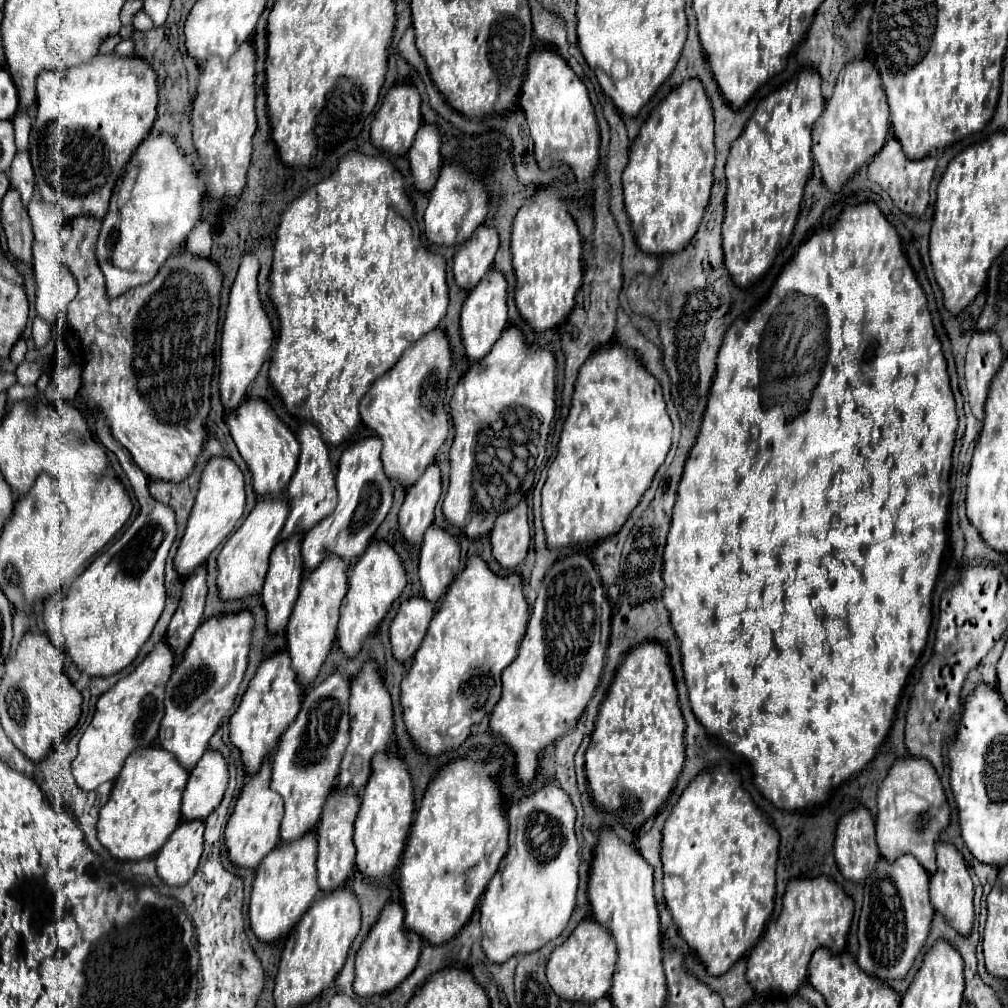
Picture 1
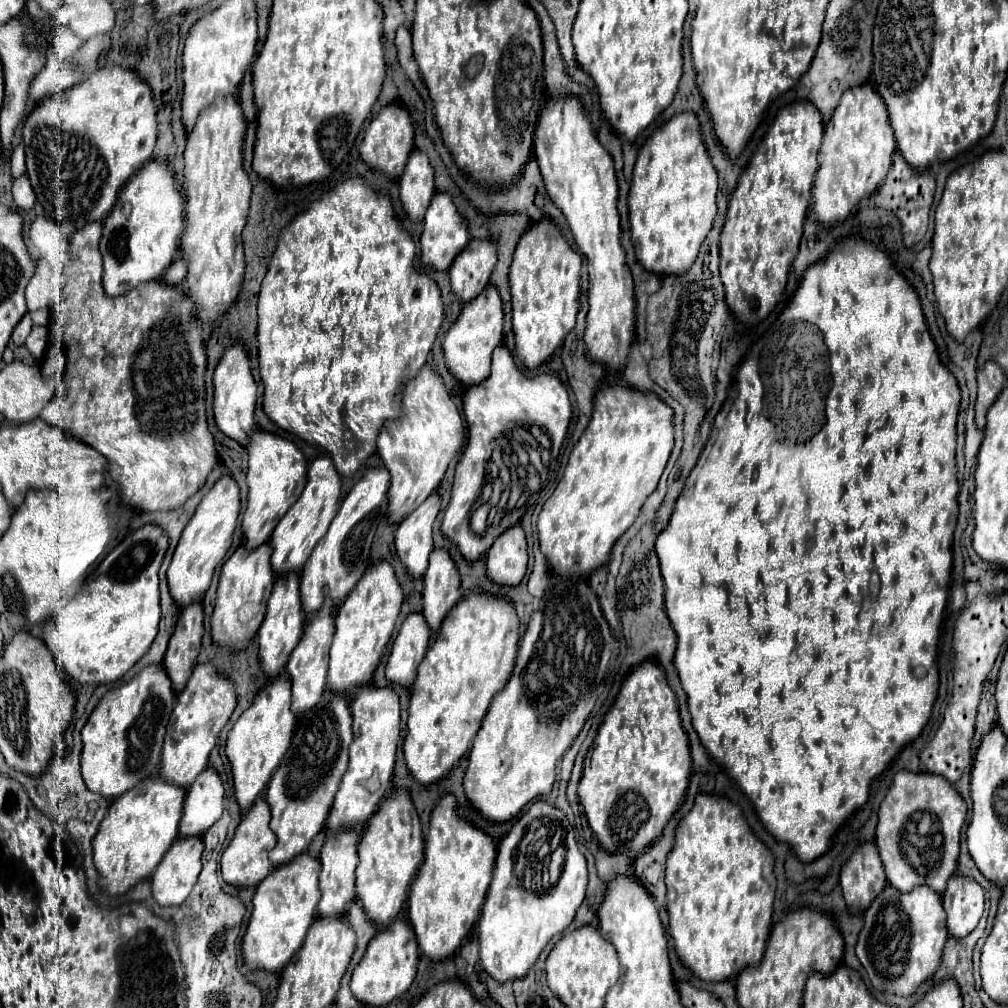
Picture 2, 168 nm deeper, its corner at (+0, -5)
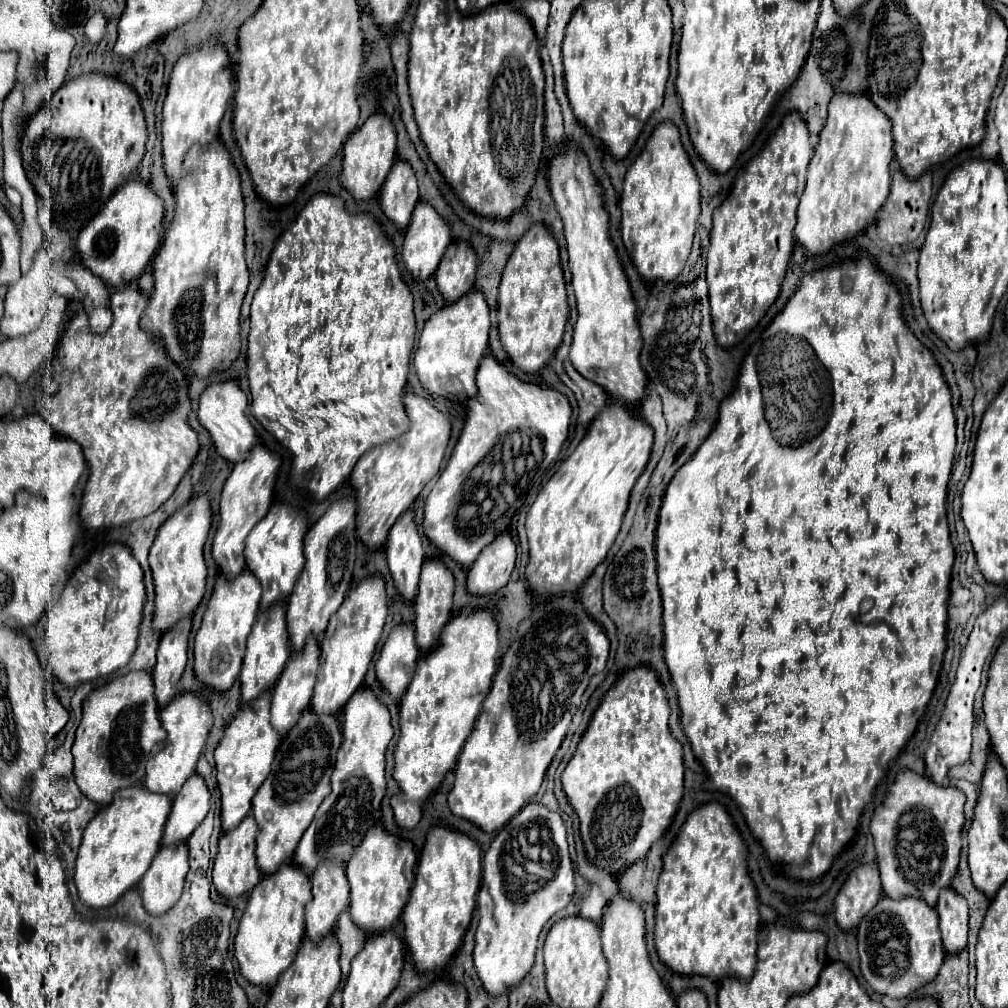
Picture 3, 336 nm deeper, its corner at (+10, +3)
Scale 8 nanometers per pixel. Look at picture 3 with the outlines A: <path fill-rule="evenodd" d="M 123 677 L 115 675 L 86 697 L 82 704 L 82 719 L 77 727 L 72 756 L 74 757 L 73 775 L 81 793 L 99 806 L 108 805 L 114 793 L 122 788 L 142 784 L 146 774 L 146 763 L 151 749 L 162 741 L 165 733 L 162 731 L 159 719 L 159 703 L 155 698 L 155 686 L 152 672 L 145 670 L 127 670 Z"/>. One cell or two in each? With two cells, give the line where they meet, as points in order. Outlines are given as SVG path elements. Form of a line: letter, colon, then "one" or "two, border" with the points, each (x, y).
A: one

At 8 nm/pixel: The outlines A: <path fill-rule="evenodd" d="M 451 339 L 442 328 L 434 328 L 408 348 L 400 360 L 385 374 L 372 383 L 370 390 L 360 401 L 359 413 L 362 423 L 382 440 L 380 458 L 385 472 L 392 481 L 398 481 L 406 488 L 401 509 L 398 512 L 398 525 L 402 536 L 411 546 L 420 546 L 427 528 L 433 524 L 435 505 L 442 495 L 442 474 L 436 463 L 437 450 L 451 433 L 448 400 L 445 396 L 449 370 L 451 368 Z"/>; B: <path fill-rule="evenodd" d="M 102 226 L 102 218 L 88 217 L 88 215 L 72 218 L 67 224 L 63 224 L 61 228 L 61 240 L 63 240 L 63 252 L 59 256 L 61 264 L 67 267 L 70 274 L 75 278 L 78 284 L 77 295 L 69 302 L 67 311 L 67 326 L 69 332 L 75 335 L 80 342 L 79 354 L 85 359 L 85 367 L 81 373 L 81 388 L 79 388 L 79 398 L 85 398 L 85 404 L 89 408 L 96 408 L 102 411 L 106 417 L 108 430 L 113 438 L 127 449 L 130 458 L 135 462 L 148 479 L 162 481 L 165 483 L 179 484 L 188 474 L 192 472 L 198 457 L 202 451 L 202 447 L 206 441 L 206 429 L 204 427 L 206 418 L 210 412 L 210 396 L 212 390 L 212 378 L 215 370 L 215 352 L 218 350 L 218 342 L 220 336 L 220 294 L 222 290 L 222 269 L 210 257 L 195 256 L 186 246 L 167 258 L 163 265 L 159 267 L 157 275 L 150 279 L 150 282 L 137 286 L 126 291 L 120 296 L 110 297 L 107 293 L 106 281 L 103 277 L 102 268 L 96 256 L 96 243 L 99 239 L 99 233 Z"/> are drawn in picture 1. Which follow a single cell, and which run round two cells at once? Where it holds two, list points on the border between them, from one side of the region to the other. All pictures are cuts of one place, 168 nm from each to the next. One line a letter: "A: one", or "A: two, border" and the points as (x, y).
A: two, border (434, 461), (420, 475), (406, 488)
B: one

